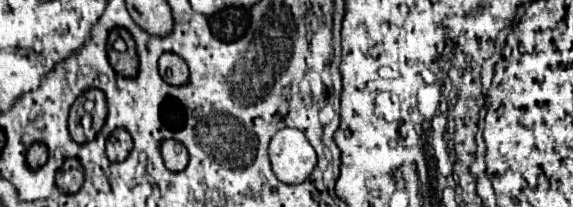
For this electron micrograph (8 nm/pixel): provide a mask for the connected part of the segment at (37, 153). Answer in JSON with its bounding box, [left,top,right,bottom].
[28,142,48,168]

